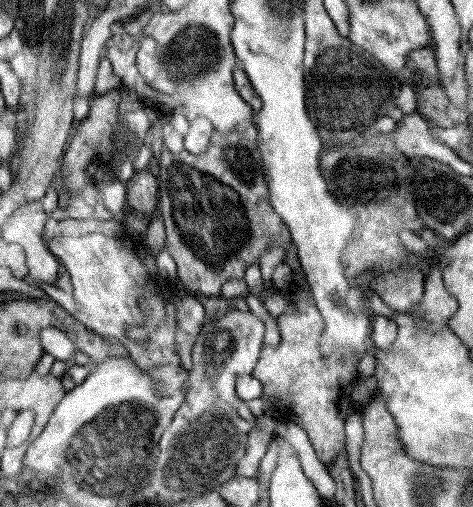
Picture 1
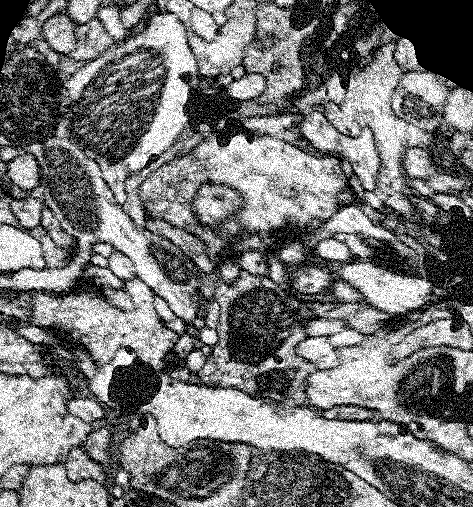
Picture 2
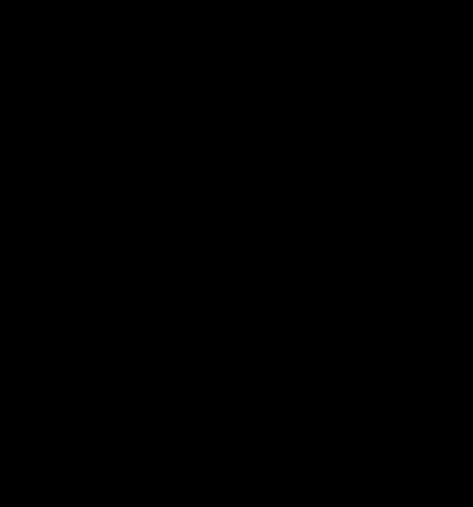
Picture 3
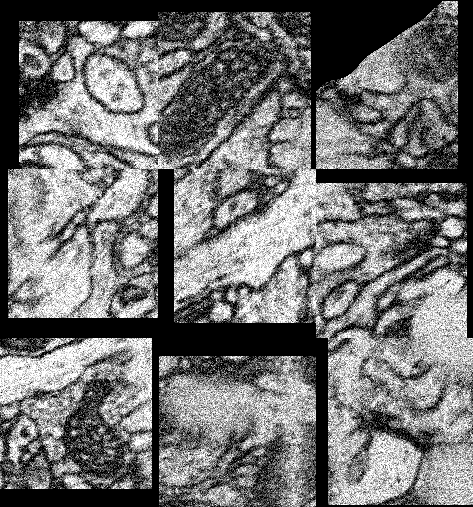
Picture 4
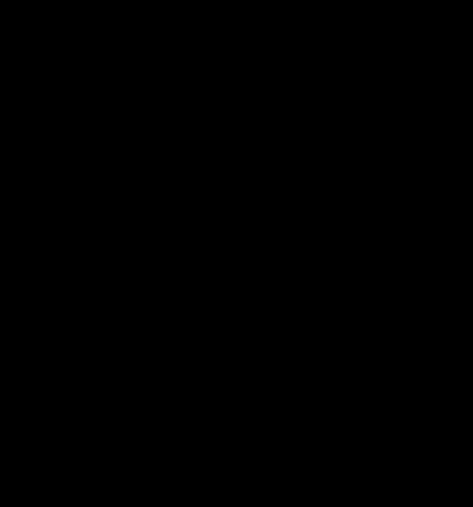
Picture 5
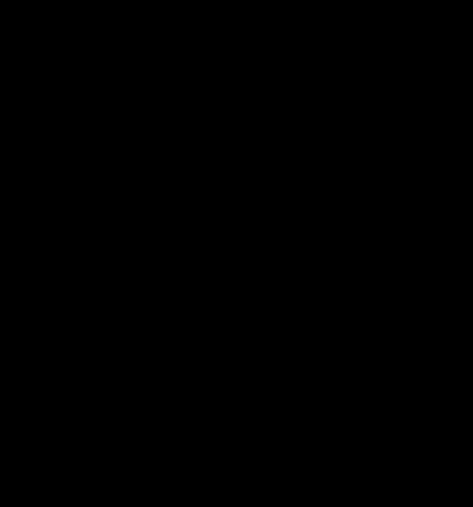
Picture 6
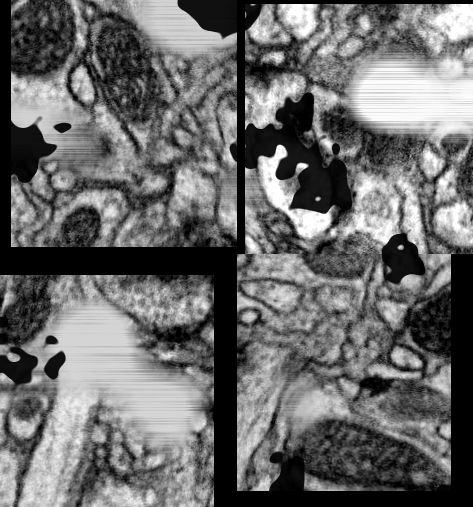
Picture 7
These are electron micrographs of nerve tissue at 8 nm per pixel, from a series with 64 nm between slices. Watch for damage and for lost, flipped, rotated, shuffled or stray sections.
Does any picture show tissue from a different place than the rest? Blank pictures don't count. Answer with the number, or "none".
none

